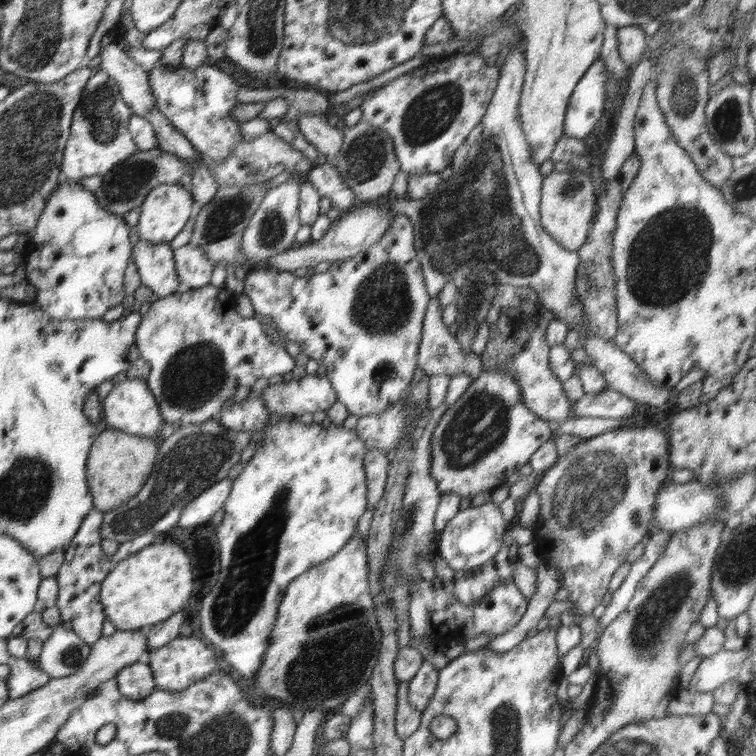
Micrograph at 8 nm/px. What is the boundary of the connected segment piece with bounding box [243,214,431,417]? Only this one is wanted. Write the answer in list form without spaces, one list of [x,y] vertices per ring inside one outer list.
[[[395,215],[392,224],[388,230],[377,240],[376,245],[372,245],[368,251],[360,253],[352,259],[339,261],[322,273],[314,273],[312,275],[304,275],[304,277],[296,277],[293,271],[273,270],[272,267],[254,266],[252,270],[243,279],[243,294],[250,298],[252,308],[255,314],[263,316],[271,316],[275,321],[275,327],[279,330],[283,343],[297,342],[302,348],[301,352],[315,360],[319,365],[326,366],[325,377],[332,385],[337,396],[337,401],[344,406],[347,406],[349,414],[363,417],[374,413],[384,412],[389,406],[392,406],[396,401],[401,399],[401,396],[407,392],[415,370],[417,369],[417,356],[419,351],[419,344],[423,333],[423,320],[430,302],[428,291],[423,281],[423,272],[420,261],[416,258],[416,248],[414,245],[414,231],[412,221],[407,216]]]

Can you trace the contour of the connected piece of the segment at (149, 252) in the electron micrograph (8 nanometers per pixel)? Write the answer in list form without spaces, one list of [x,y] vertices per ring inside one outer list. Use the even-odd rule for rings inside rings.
[[[141,239],[132,250],[141,284],[145,284],[159,299],[176,293],[180,286],[173,252],[166,242],[154,245]]]

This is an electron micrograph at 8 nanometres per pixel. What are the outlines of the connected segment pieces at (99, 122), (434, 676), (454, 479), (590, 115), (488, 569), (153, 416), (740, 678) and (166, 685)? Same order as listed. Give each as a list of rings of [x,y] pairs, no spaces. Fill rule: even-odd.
[[[104,71],[91,76],[74,112],[68,140],[63,150],[62,179],[78,183],[86,176],[106,174],[116,164],[138,152],[127,126],[133,111],[124,103],[116,81]]]
[[[424,660],[418,672],[409,680],[407,699],[409,705],[423,711],[435,695],[439,670],[431,662]]]
[[[495,368],[494,370],[483,370],[481,375],[475,380],[472,381],[468,387],[468,389],[461,395],[461,397],[453,404],[448,407],[448,410],[444,412],[442,418],[440,418],[440,422],[436,425],[436,428],[433,432],[433,437],[431,438],[432,442],[432,478],[436,480],[436,485],[438,485],[438,491],[442,493],[442,495],[448,495],[452,493],[456,493],[456,495],[460,495],[461,498],[470,497],[471,499],[476,497],[480,492],[489,491],[490,489],[494,489],[499,485],[506,483],[509,476],[514,473],[519,473],[521,468],[526,465],[532,454],[545,444],[552,438],[552,428],[548,425],[548,421],[546,419],[540,418],[537,414],[530,412],[528,409],[524,408],[522,402],[522,392],[520,390],[520,385],[513,378],[513,374],[511,372],[505,372],[505,370],[498,370]]]
[[[600,58],[596,59],[590,68],[580,78],[578,84],[572,91],[567,112],[564,120],[563,134],[567,137],[578,138],[584,140],[596,126],[596,122],[600,121],[605,108],[605,84],[607,83],[607,68],[604,61]]]
[[[490,560],[467,571],[455,571],[453,595],[461,603],[478,603],[501,582],[495,562]]]
[[[126,379],[116,383],[104,399],[102,410],[108,428],[118,429],[128,434],[159,439],[160,430],[164,426],[160,409],[146,380]]]
[[[723,648],[714,656],[702,659],[687,690],[715,691],[728,681],[740,683],[745,687],[752,680],[752,667],[751,652],[747,648],[740,651],[729,651]]]
[[[191,635],[190,637],[176,637],[162,648],[149,652],[149,662],[154,682],[158,689],[165,691],[181,691],[191,684],[206,678],[217,670],[216,652],[214,647],[205,639]]]

